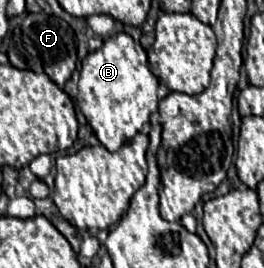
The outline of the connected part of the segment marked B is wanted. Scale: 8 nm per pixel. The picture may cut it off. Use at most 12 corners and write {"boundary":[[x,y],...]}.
{"boundary":[[127,33],[83,59],[76,103],[107,151],[159,111]]}

